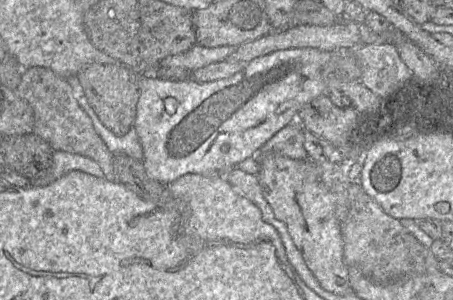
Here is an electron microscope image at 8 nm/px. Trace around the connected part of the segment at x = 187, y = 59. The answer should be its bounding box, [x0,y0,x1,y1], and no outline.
[157,43,235,72]

